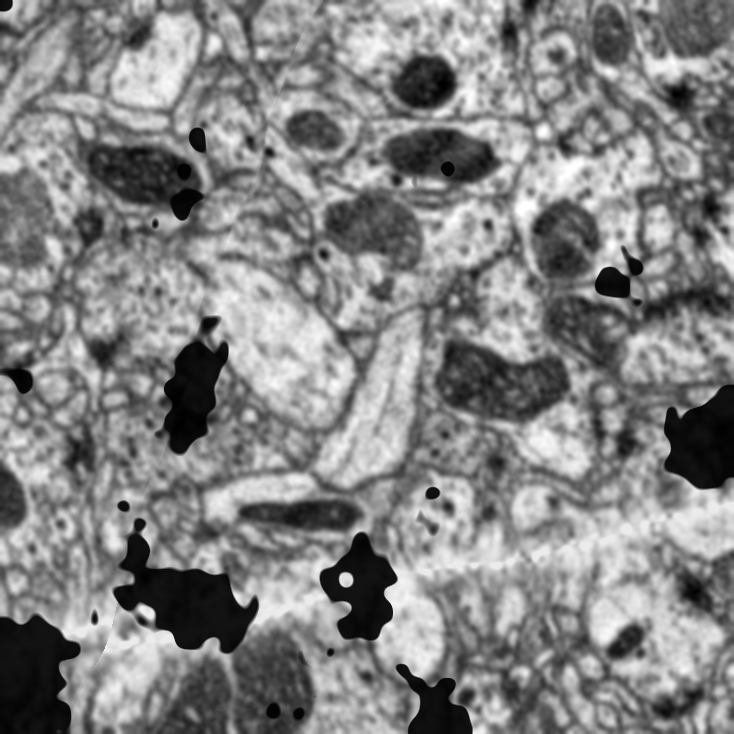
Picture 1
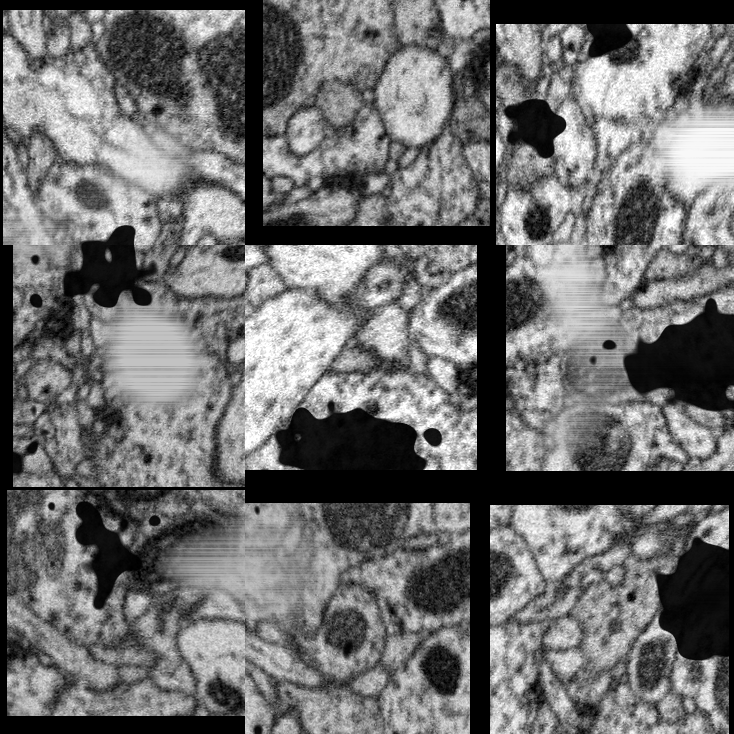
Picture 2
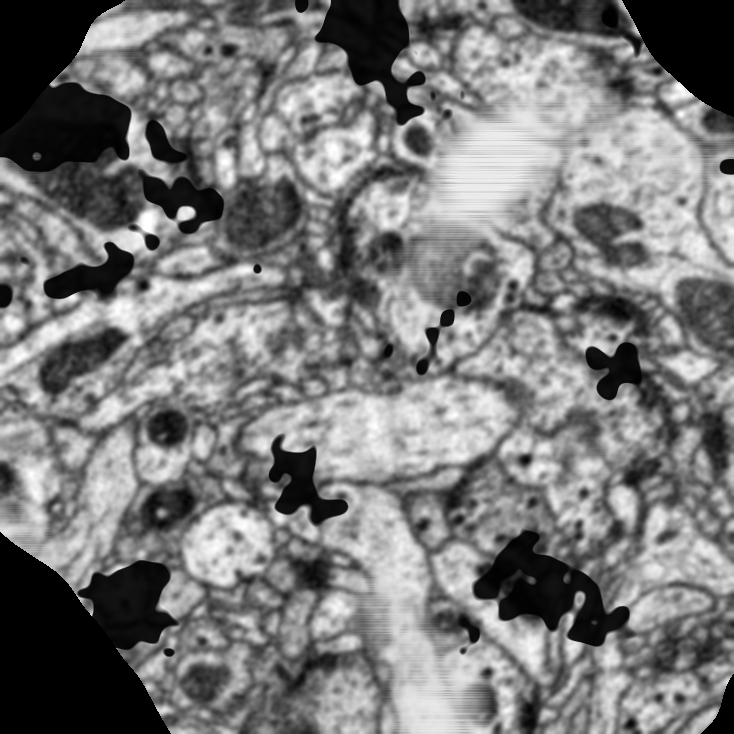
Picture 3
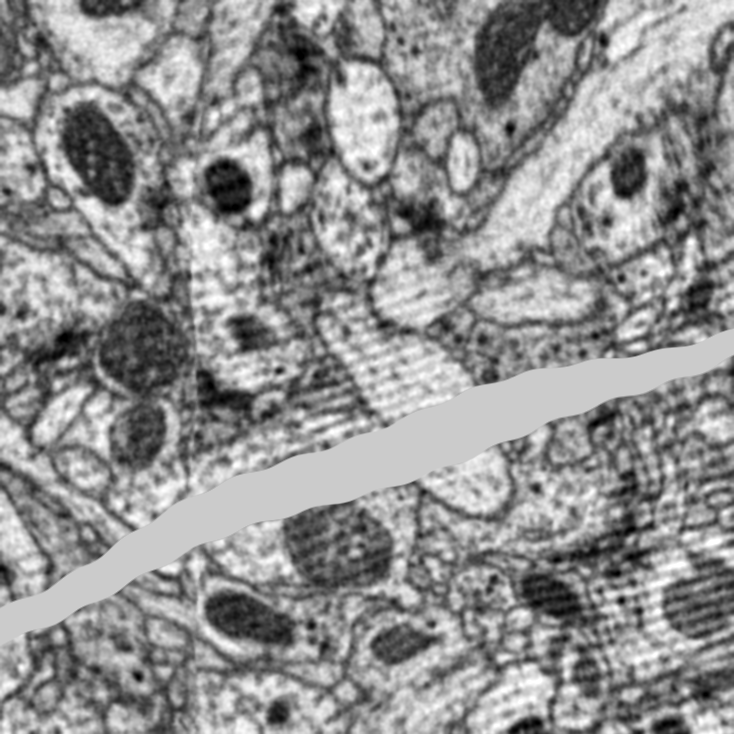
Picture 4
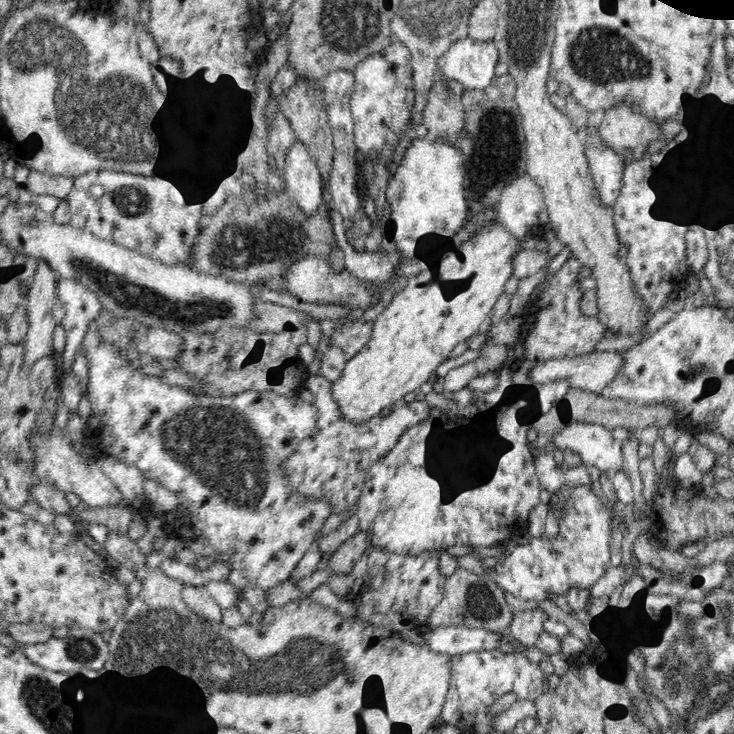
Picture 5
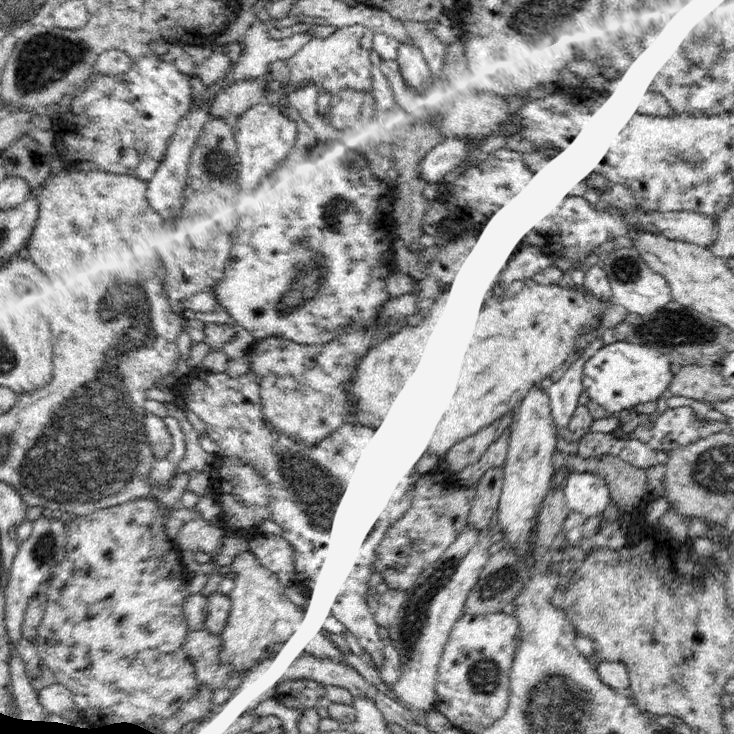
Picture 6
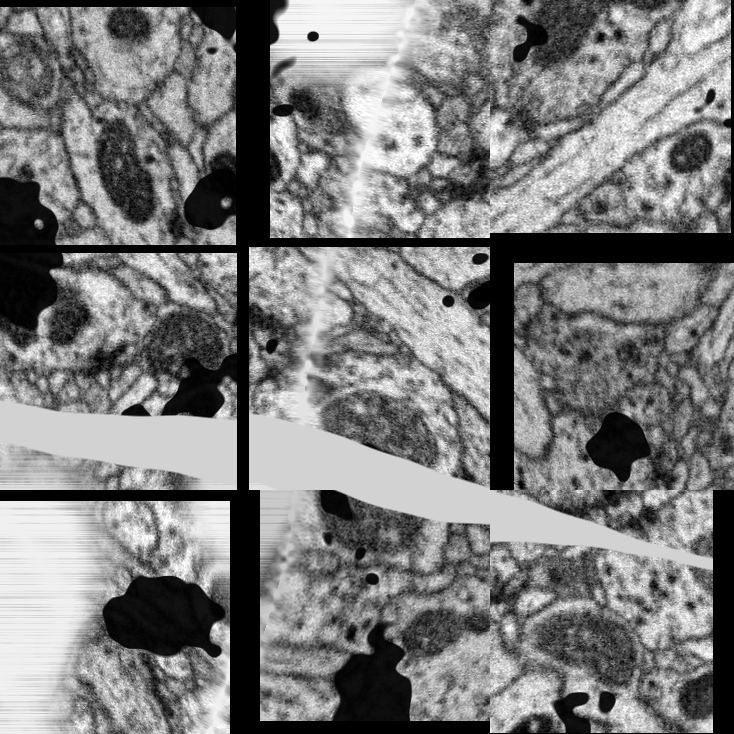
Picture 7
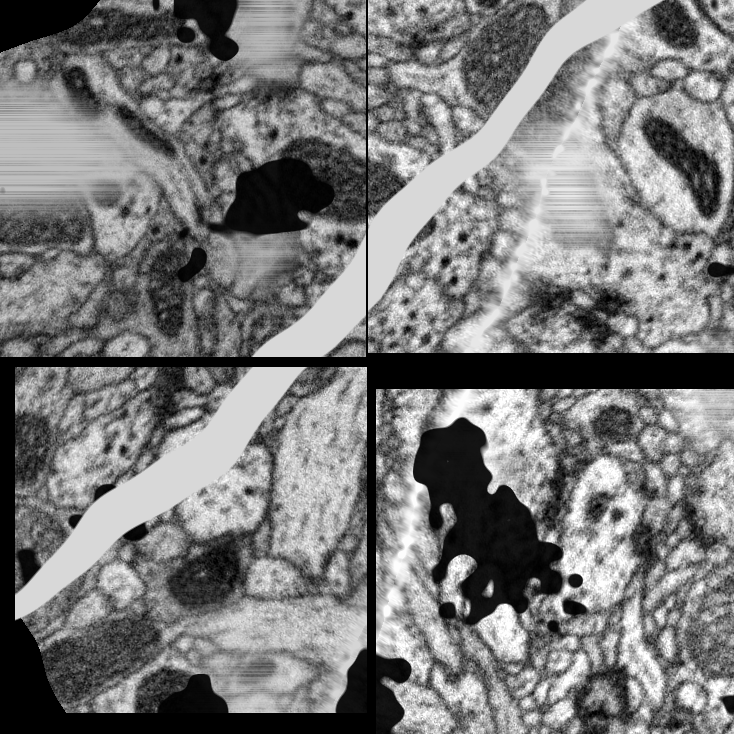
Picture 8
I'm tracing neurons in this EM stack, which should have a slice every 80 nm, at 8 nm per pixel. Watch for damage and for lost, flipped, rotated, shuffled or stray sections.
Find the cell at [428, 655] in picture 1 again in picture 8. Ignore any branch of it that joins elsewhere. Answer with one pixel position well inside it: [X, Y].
[230, 493]

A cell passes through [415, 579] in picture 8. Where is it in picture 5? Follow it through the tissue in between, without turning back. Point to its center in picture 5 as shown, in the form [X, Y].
[595, 371]

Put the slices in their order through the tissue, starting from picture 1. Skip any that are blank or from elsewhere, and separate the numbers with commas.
1, 2, 4, 7, 3, 6, 5, 8

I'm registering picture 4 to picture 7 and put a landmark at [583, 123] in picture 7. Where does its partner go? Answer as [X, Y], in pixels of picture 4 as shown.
[530, 149]

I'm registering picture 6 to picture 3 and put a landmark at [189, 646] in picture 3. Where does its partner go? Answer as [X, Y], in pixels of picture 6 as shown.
[715, 430]

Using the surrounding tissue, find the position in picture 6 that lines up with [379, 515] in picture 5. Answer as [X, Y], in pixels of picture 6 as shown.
[265, 316]

